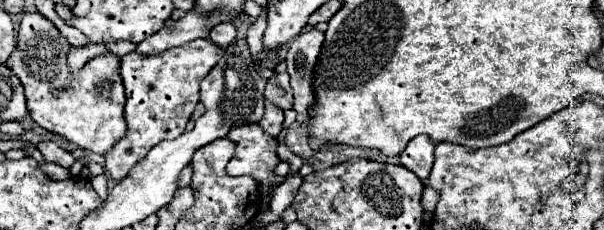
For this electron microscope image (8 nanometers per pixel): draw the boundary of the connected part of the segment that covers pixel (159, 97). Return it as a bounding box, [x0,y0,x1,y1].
[106,38,224,182]

